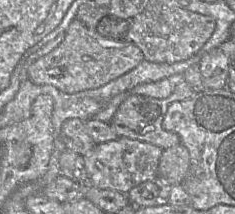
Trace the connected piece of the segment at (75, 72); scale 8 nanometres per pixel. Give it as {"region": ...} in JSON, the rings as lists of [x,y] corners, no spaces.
{"region":[[[75,18],[65,31],[65,37],[59,46],[30,64],[27,74],[35,84],[52,85],[64,93],[72,94],[104,86],[130,72],[143,60],[144,55],[136,45],[113,37],[106,37],[106,42],[101,44]]]}

